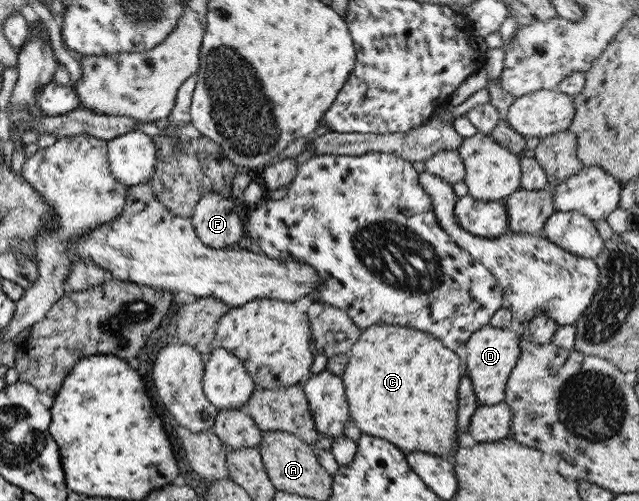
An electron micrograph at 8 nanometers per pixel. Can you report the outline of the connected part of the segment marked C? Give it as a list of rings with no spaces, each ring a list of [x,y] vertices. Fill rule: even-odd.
[[[376,323],[360,330],[359,337],[347,351],[347,363],[340,378],[343,382],[346,404],[348,405],[348,417],[362,434],[371,435],[392,443],[402,452],[422,451],[423,453],[433,454],[450,460],[455,445],[457,445],[456,436],[456,409],[457,409],[457,390],[461,377],[459,369],[459,358],[453,350],[447,349],[439,339],[424,331],[416,330],[403,326],[387,325]]]

